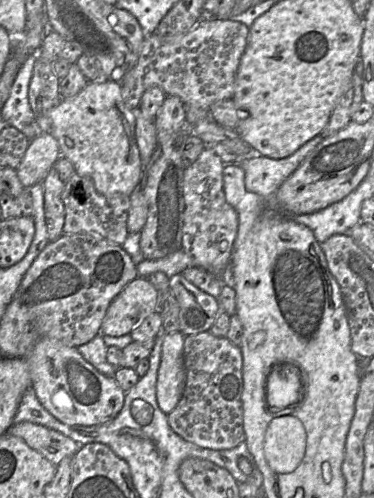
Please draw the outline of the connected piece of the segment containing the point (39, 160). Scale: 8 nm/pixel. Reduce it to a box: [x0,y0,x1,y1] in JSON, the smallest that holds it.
[16,133,60,189]

